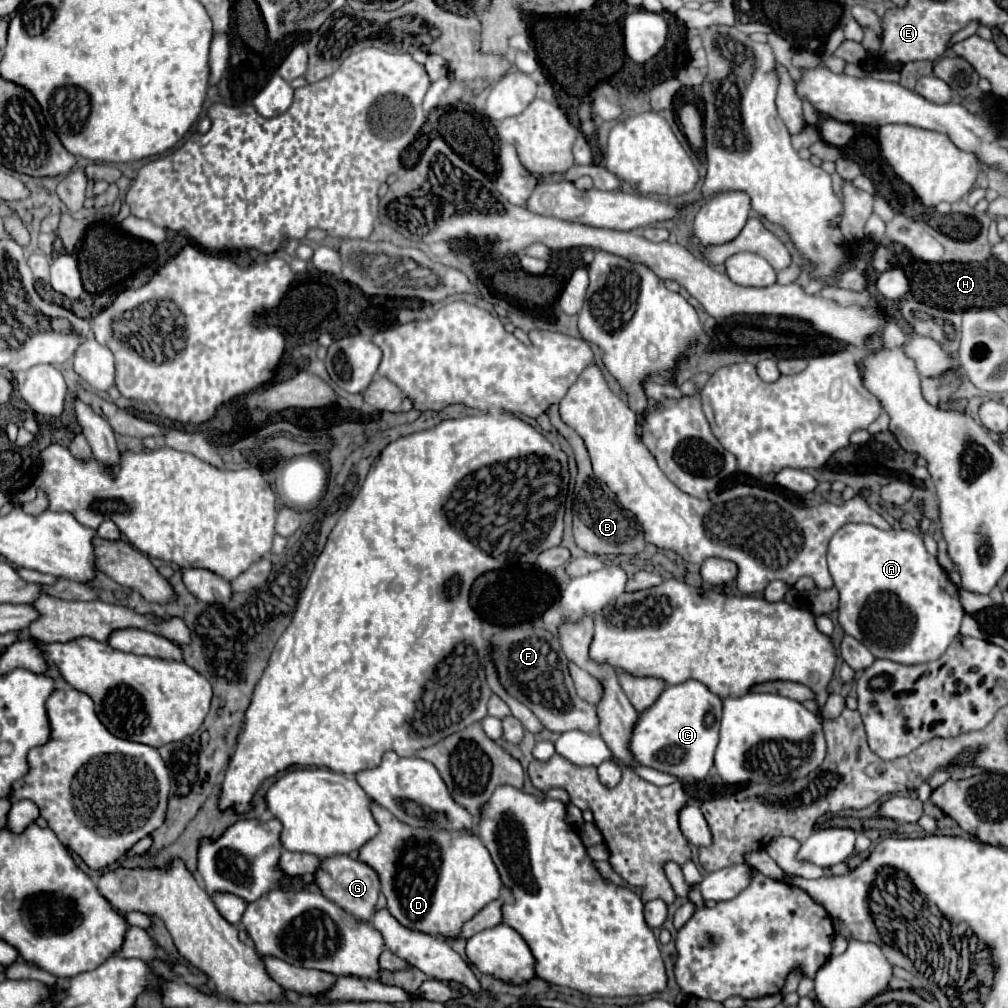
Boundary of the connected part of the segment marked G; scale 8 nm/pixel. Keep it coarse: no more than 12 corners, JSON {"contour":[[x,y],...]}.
{"contour":[[350,856],[322,858],[314,882],[356,920],[372,918],[378,874]]}

